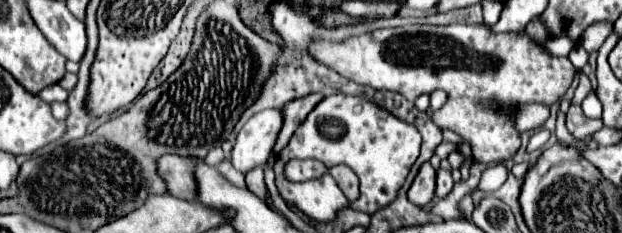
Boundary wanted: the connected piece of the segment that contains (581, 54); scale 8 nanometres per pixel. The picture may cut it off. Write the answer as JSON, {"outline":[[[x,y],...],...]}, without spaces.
{"outline":[[[576,46],[568,55],[568,59],[577,70],[581,70],[588,63],[588,58],[589,53],[582,46]]]}

